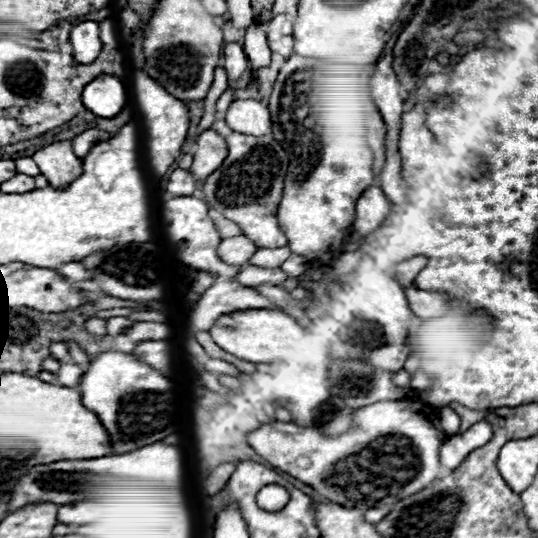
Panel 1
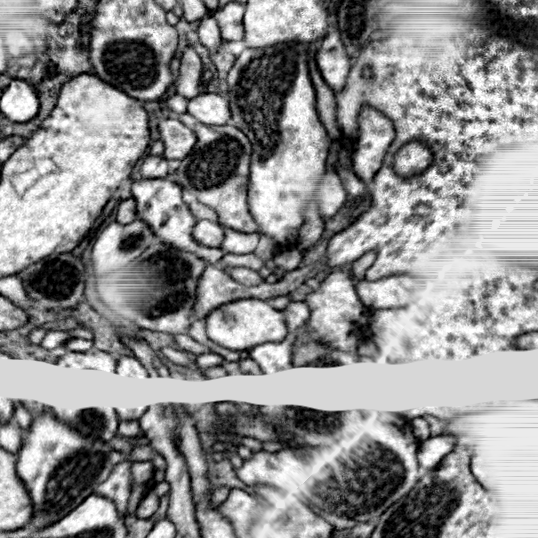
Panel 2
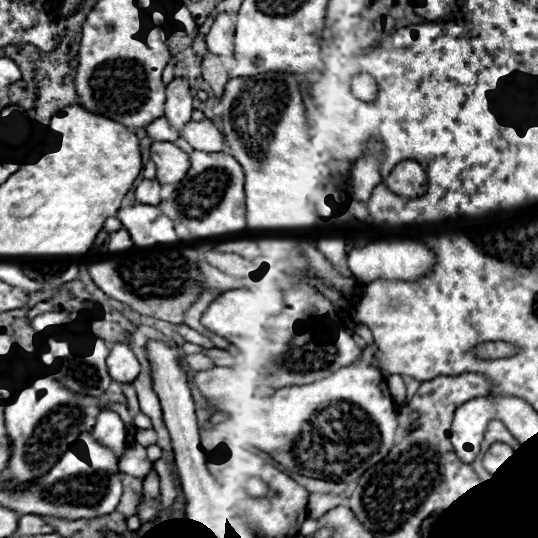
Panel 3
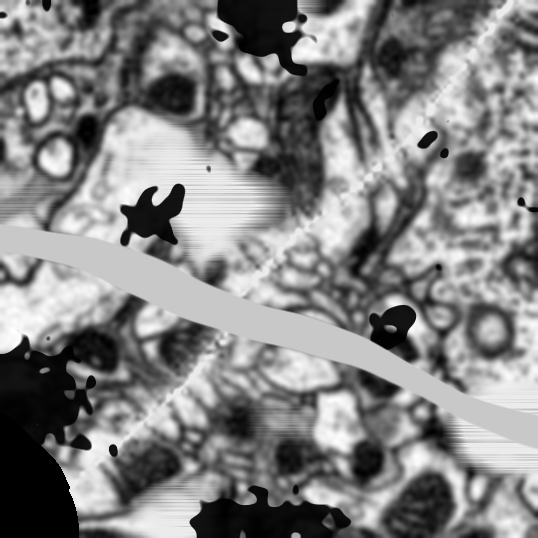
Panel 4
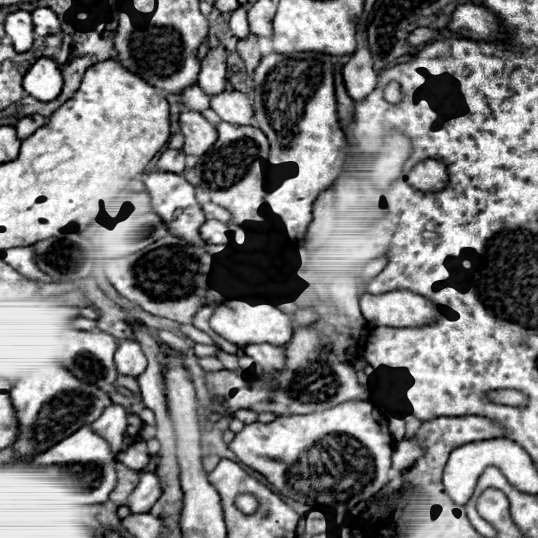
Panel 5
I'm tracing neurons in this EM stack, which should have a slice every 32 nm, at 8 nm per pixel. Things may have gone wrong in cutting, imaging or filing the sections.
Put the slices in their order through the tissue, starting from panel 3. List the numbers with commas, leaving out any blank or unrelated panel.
3, 5, 2, 1, 4

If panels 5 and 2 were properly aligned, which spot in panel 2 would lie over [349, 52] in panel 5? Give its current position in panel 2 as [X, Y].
[322, 36]

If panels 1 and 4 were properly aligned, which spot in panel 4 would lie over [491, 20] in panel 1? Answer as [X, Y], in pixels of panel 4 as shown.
[456, 10]

